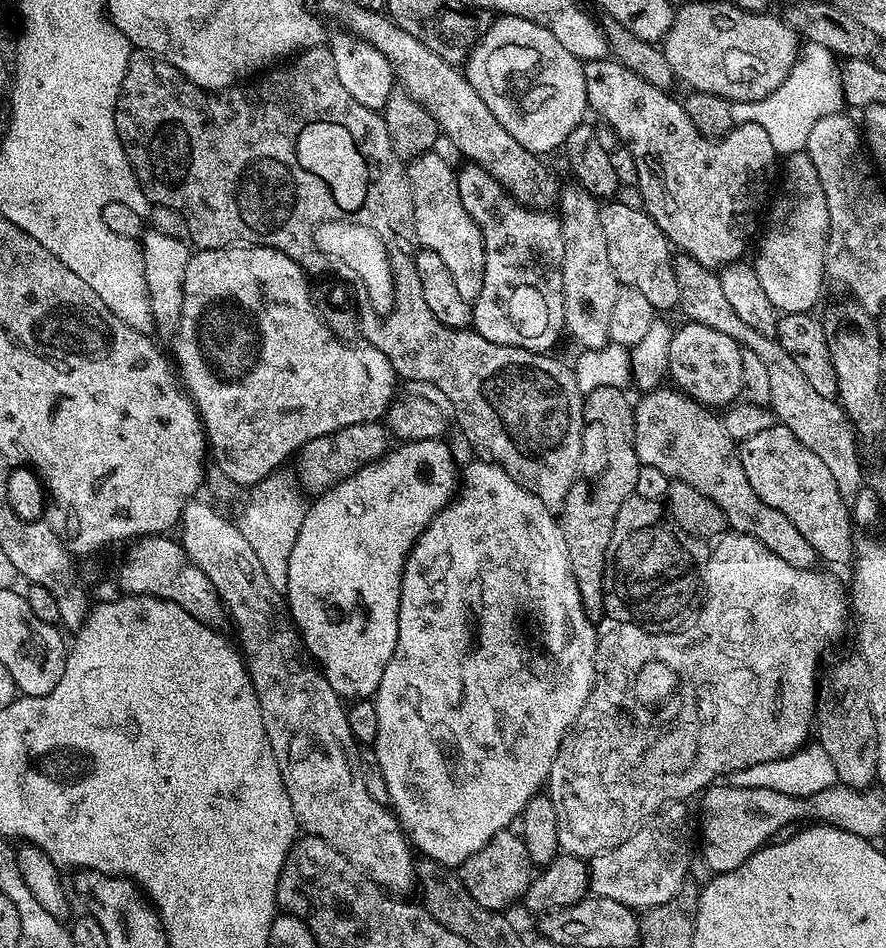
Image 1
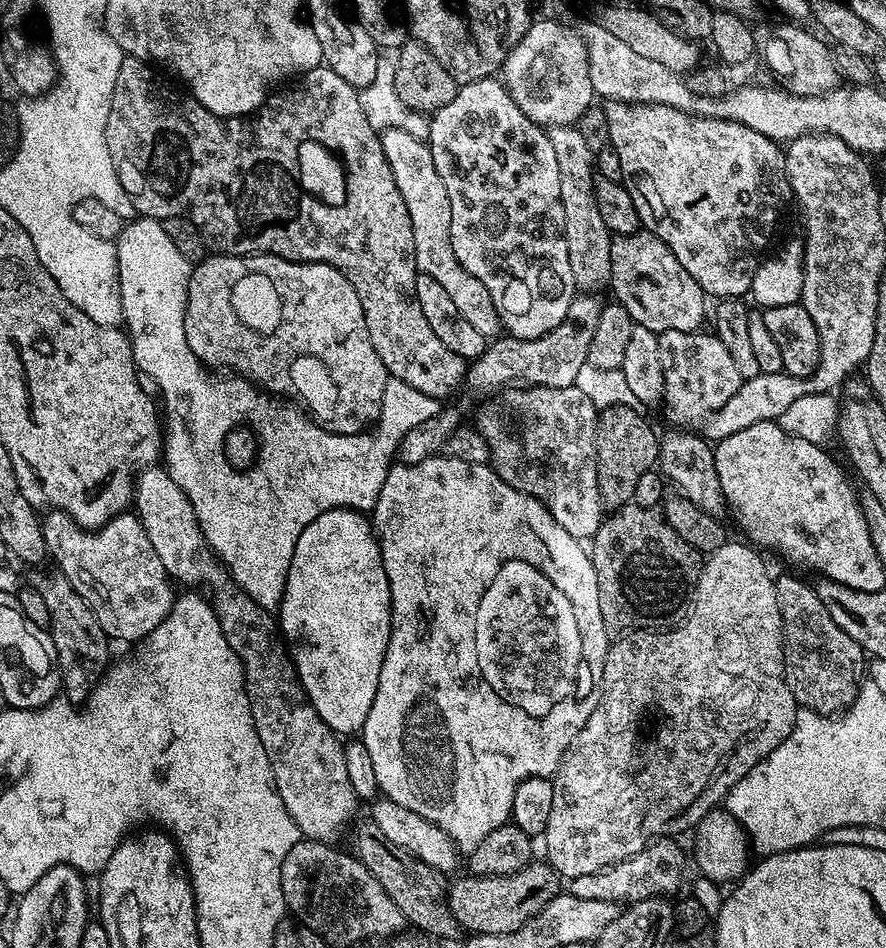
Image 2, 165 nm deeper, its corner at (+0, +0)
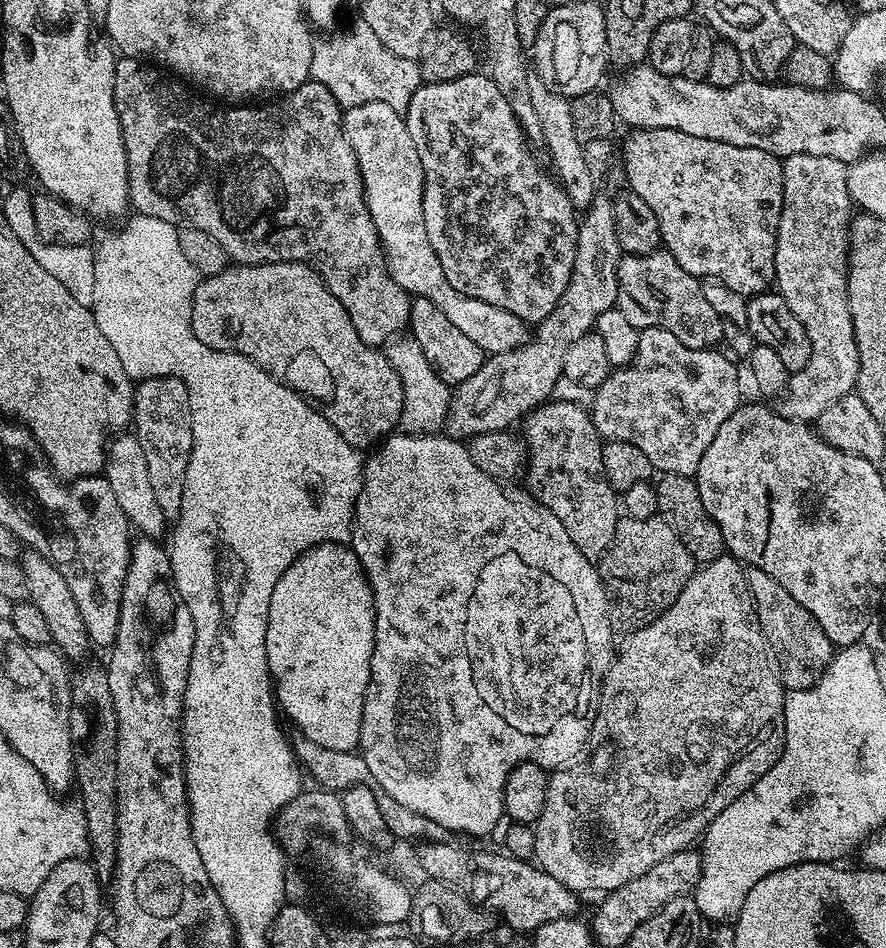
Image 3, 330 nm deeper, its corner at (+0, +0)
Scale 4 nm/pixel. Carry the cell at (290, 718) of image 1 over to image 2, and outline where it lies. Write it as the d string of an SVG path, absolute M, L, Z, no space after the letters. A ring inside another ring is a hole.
M149 466L140 469L134 481L134 514L142 522L142 530L146 530L146 538L150 538L150 546L154 546L154 554L158 554L169 577L177 581L180 579L184 584L209 584L210 587L216 588L216 593L210 596L210 600L215 607L216 617L220 620L222 634L226 634L226 642L230 642L230 650L234 650L244 667L244 684L248 688L254 726L266 750L266 758L270 758L278 794L290 818L299 826L301 837L336 842L343 834L344 827L346 832L349 825L357 819L355 816L358 807L354 786L350 786L350 774L346 774L344 744L341 737L332 732L326 722L322 722L322 718L308 701L308 696L300 686L296 666L288 654L288 645L273 613L256 604L243 589L233 583L220 560L205 543L198 518L195 517L194 506L186 498L178 482L174 482L174 478L170 478L170 474L163 467Z

